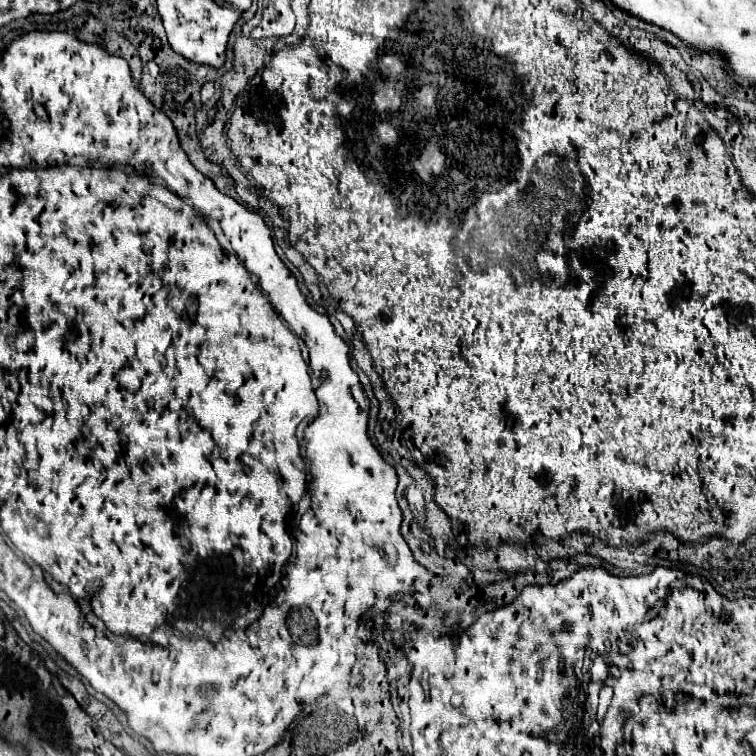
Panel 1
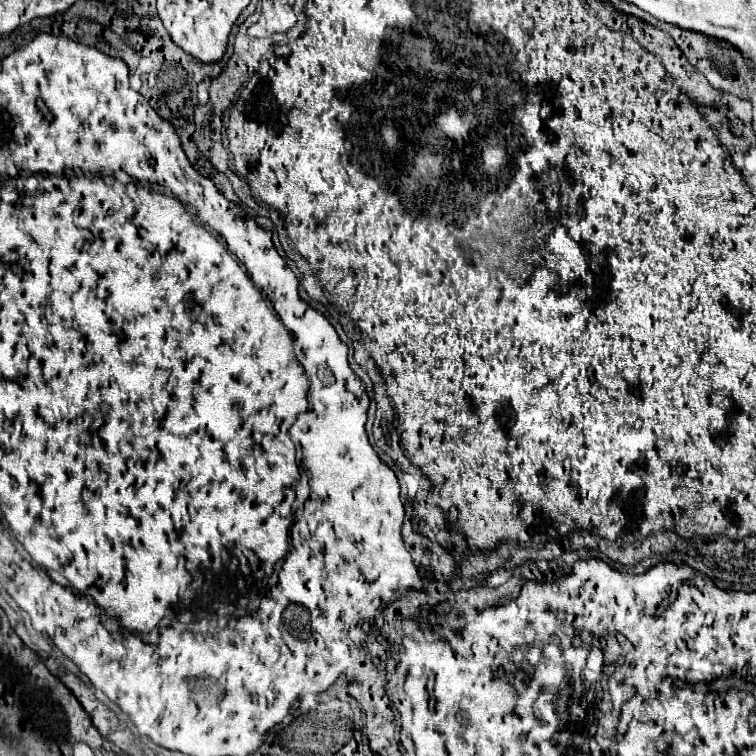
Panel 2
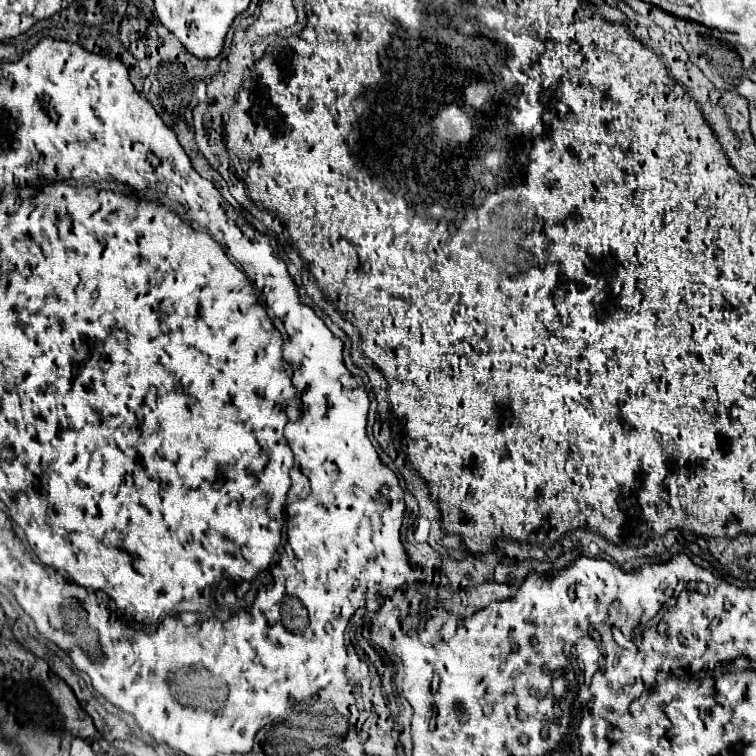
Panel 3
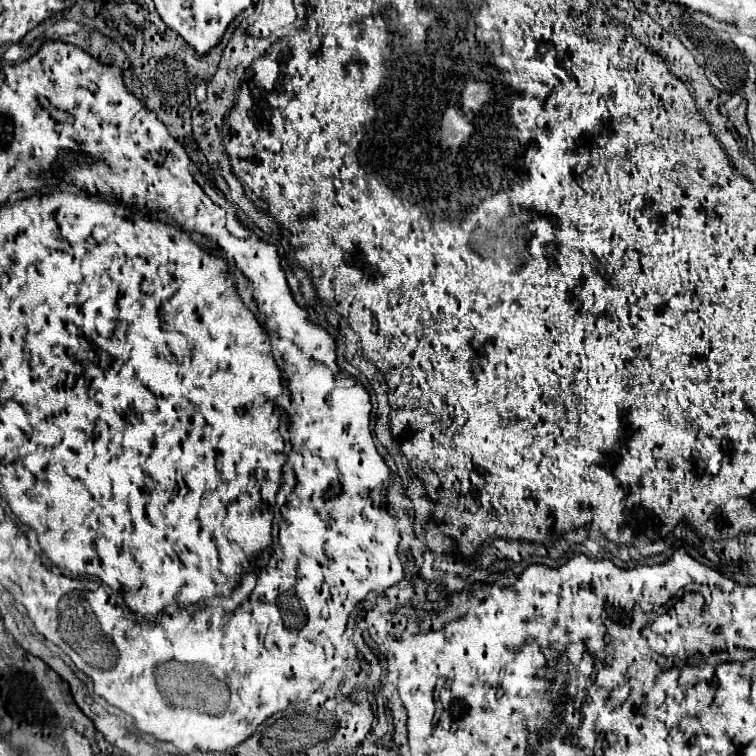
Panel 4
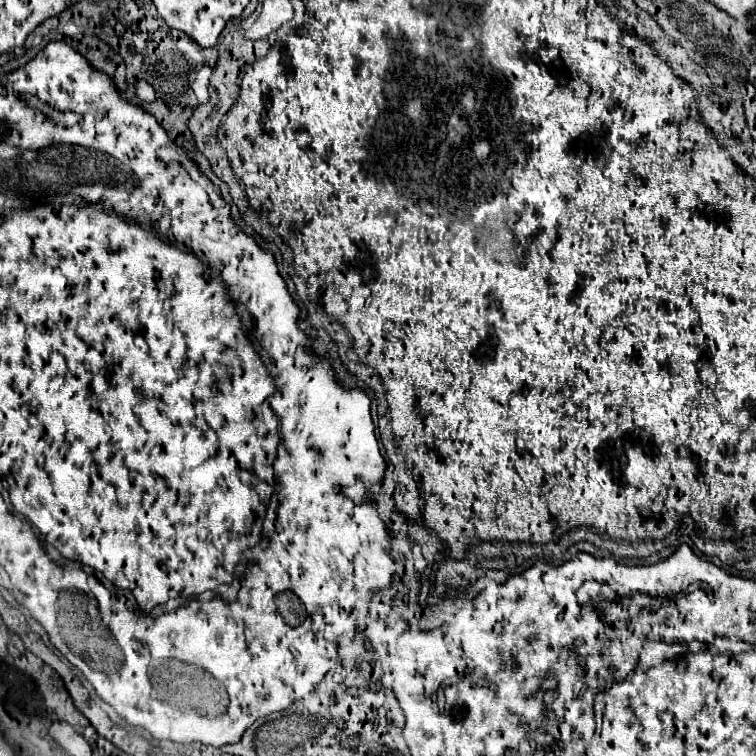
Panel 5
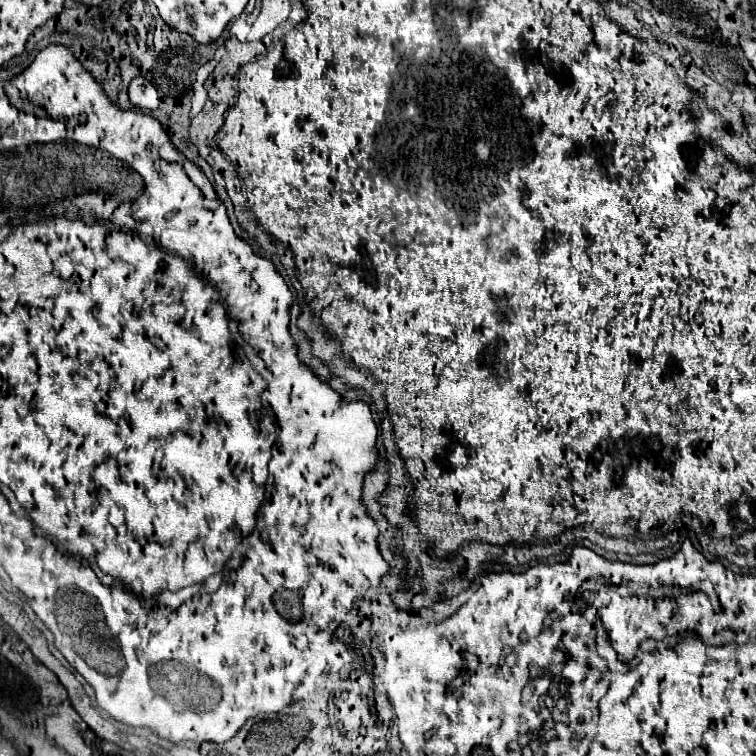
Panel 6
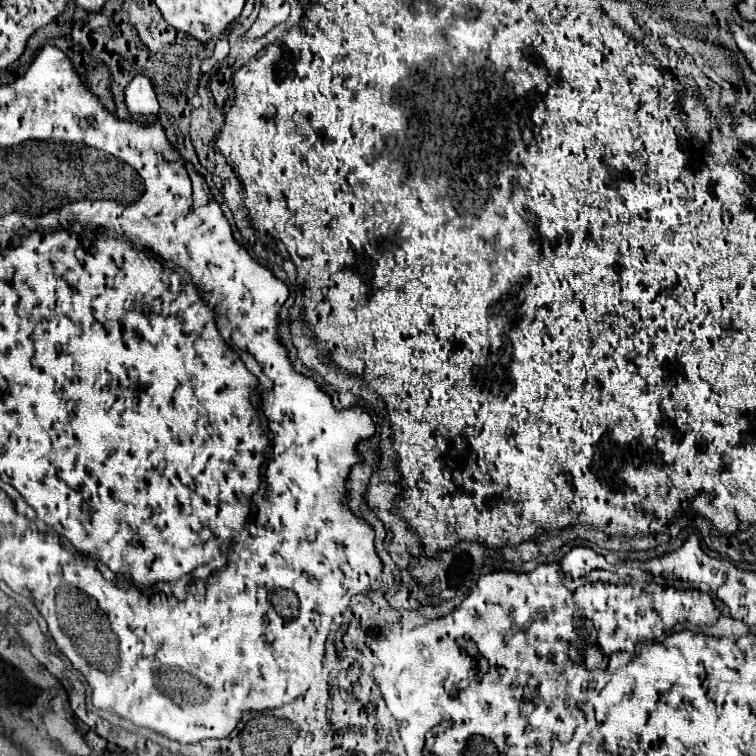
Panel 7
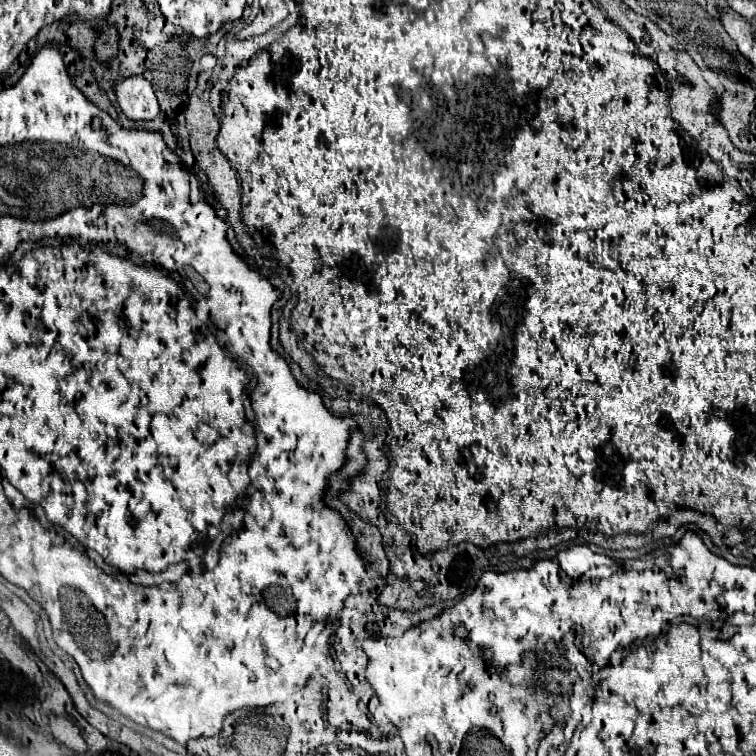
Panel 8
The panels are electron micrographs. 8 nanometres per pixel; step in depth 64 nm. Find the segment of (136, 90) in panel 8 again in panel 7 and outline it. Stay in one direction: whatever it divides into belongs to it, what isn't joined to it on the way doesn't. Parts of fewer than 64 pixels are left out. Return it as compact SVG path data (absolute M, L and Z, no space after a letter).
M146 76L134 78L126 86L126 104L132 114L156 114L158 112L158 100L152 88L152 82Z

